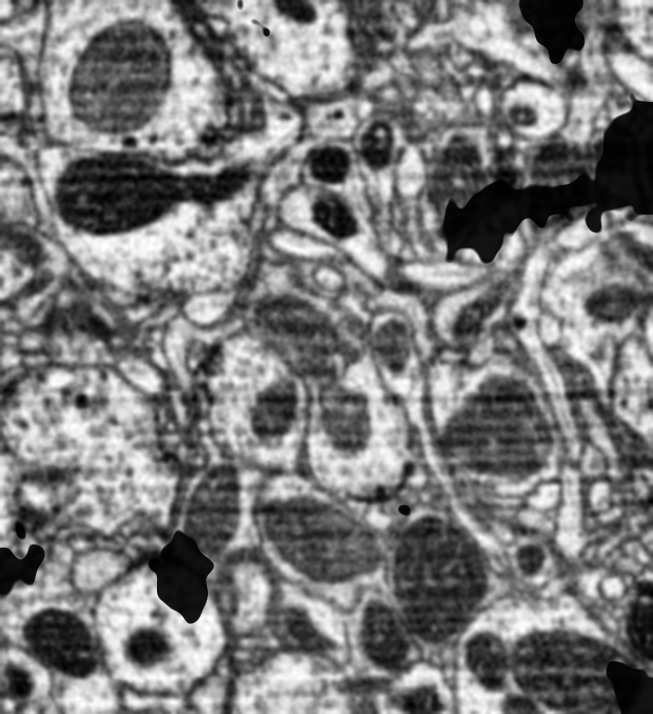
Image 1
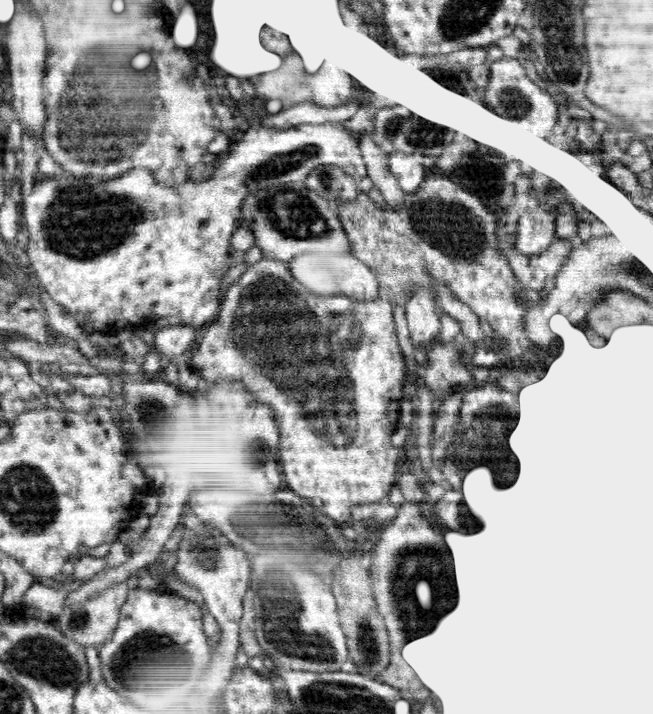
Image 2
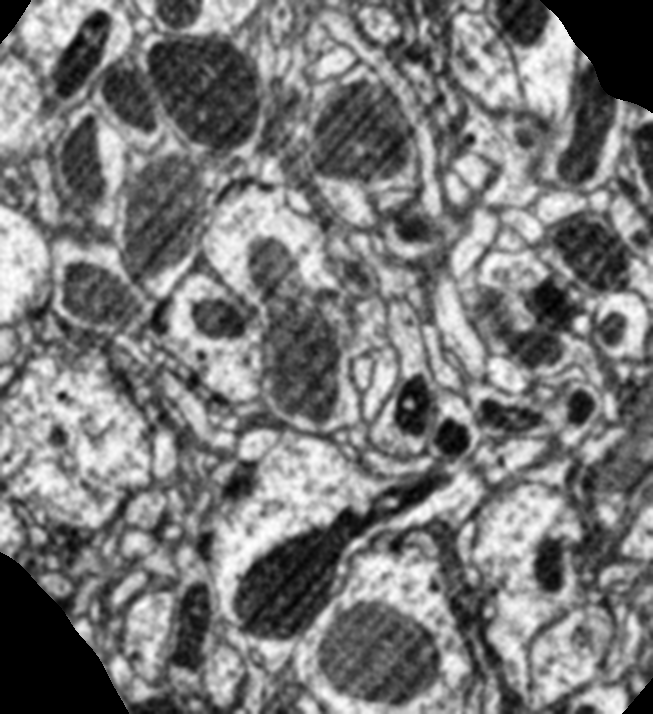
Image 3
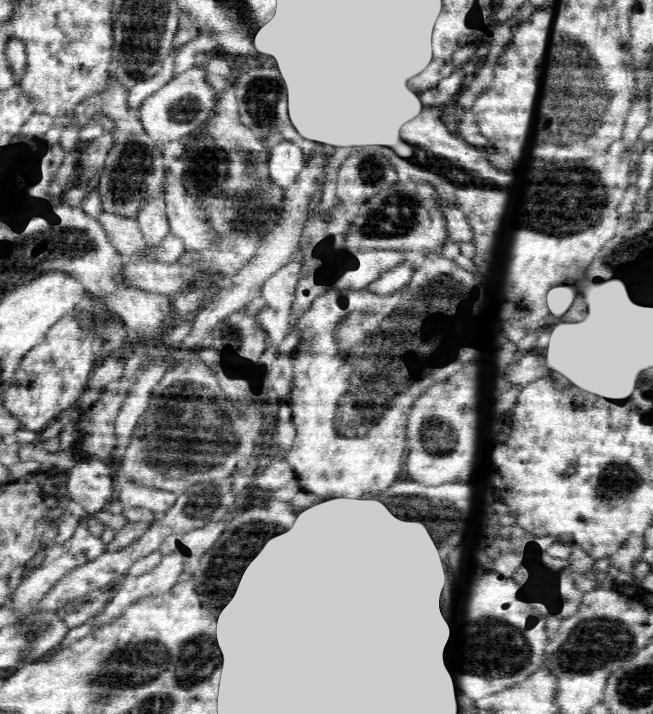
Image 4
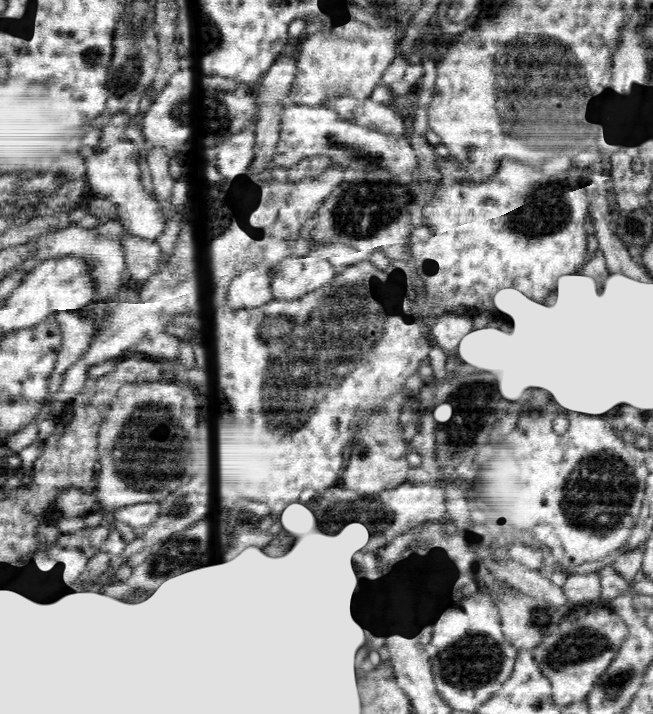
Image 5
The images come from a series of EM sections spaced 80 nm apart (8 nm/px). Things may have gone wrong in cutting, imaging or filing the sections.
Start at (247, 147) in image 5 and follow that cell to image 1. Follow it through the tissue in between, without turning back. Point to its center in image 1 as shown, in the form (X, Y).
(412, 177)

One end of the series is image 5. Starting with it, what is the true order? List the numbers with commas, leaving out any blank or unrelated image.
5, 2, 4, 3, 1

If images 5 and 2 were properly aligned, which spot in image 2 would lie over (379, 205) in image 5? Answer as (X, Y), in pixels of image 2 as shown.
(271, 213)

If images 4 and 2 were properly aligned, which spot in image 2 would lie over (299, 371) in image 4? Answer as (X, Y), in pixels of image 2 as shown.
(395, 377)

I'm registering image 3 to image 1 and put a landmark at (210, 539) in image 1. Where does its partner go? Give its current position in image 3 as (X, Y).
(90, 288)

